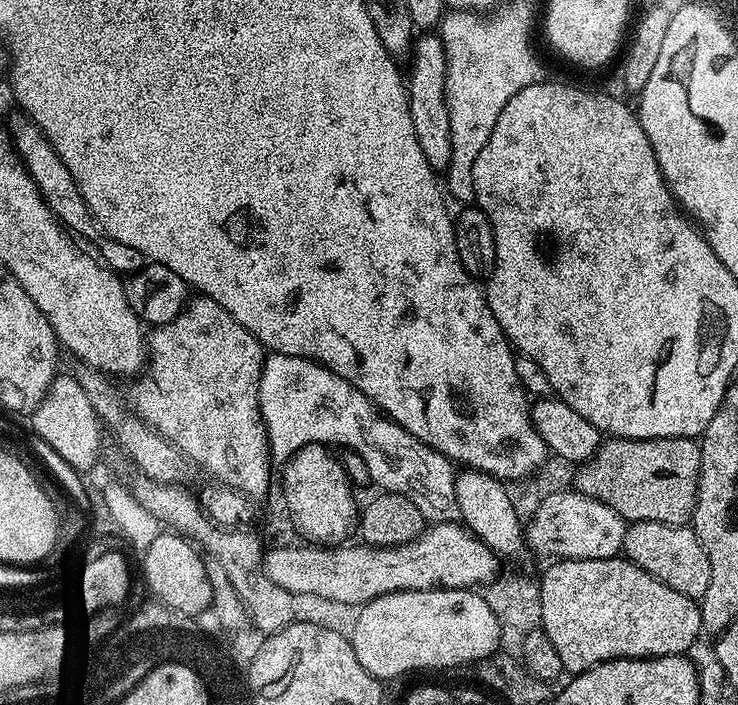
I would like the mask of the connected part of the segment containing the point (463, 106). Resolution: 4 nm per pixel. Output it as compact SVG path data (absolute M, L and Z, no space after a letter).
M504 8L501 12L493 11L491 14L481 14L478 12L465 12L463 10L452 10L445 15L444 19L438 25L438 35L444 44L446 50L446 58L448 65L446 66L446 90L444 97L446 98L446 106L450 114L450 142L452 143L452 153L450 154L450 166L446 169L448 176L448 188L446 184L446 192L449 197L452 196L464 206L471 205L475 201L474 194L474 162L478 159L478 154L482 154L482 146L486 146L486 142L490 142L490 134L494 131L494 122L498 122L498 114L502 114L502 106L506 106L506 102L510 102L510 98L514 98L514 94L518 94L518 90L526 90L526 86L534 86L541 83L540 64L536 61L536 56L532 53L532 44L528 41L528 12L524 8Z

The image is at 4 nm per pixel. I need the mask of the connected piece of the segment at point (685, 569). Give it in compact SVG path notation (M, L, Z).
M645 520L629 523L622 552L632 563L646 570L646 574L658 578L658 582L670 586L670 590L678 590L683 596L699 598L706 594L706 586L710 586L710 562L691 527Z

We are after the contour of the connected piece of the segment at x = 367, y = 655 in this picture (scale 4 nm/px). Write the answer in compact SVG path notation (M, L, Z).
M429 588L423 592L409 592L407 590L397 590L388 592L385 596L374 598L371 602L363 605L359 609L360 612L356 616L356 621L352 624L352 632L350 631L350 639L354 654L358 654L358 662L362 662L362 666L372 676L381 682L392 680L395 676L404 676L407 672L420 672L423 668L456 668L459 664L471 665L478 660L485 660L487 656L499 649L499 624L498 619L494 616L490 606L484 601L483 595L479 591L469 590L466 588Z

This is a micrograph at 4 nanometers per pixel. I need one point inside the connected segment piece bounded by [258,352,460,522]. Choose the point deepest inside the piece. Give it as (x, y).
(301, 403)

